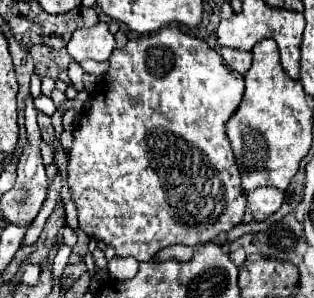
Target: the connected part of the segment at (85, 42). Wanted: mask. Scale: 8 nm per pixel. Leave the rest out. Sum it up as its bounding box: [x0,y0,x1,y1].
[68,22,114,62]

